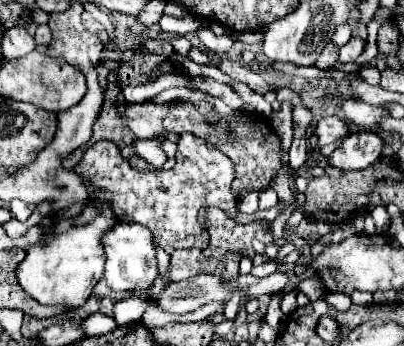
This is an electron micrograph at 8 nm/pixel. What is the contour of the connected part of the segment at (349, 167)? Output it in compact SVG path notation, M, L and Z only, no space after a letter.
M359 129L329 155L329 163L343 171L359 171L381 157L383 137L371 129Z

